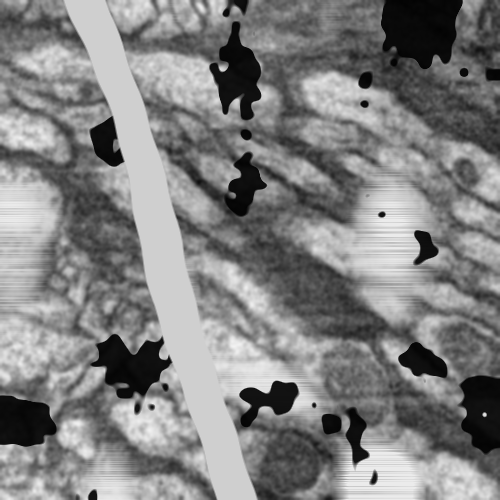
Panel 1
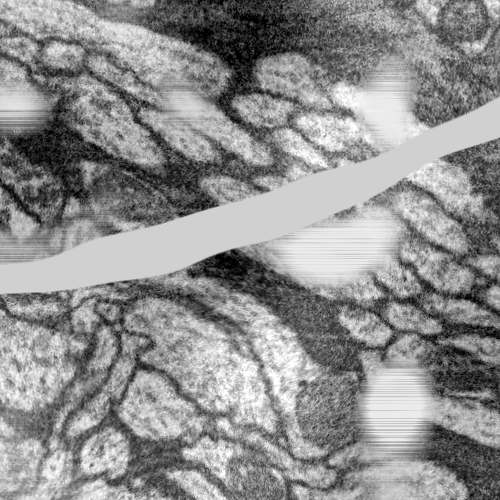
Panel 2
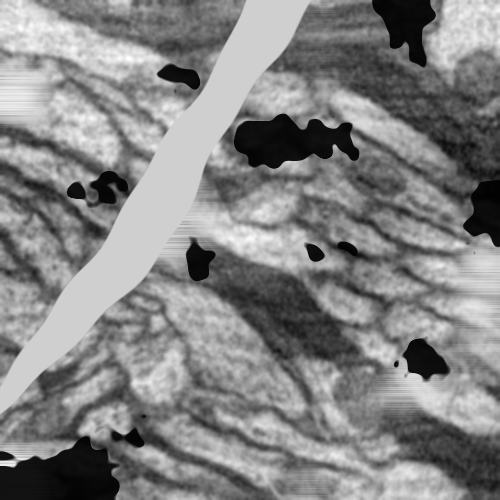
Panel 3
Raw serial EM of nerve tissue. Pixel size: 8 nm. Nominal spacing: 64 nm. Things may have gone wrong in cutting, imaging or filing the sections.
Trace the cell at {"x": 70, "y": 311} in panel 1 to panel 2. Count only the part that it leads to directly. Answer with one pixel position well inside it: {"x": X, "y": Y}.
{"x": 31, "y": 306}

